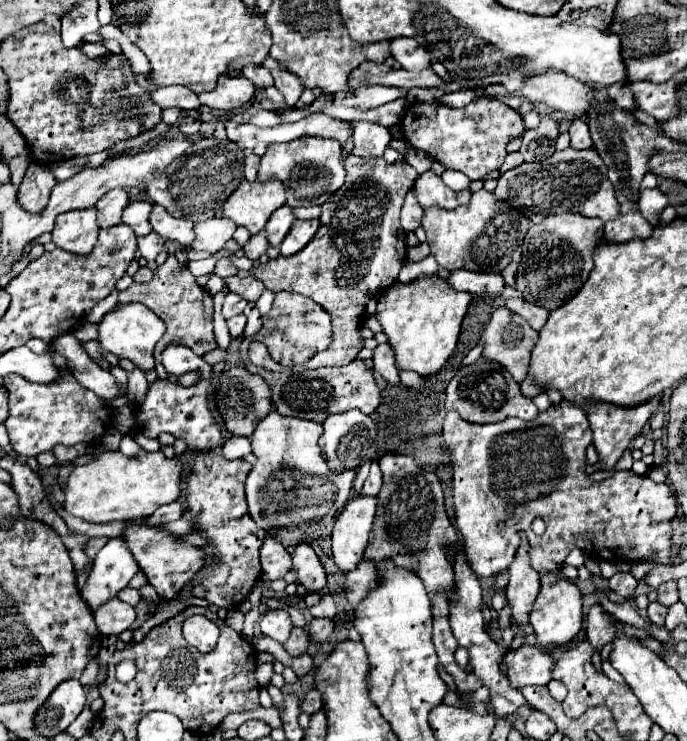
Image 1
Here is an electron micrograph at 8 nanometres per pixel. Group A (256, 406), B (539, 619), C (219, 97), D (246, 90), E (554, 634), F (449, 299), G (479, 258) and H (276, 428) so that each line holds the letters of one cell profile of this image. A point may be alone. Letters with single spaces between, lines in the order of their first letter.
A
B E
C D
F
G
H

